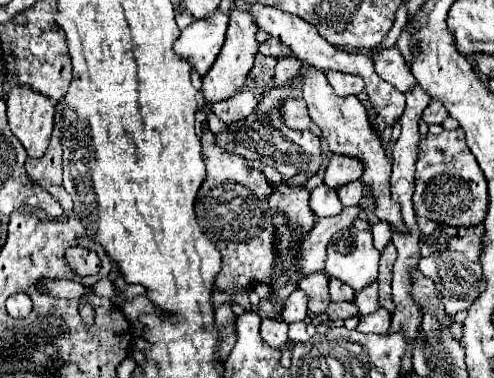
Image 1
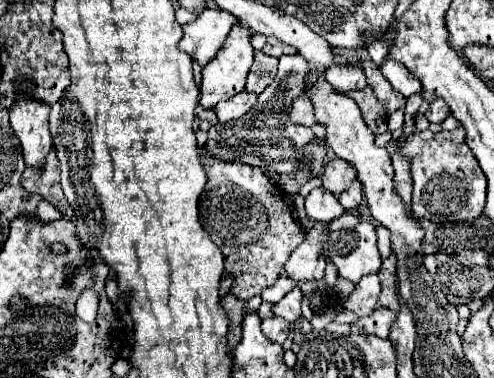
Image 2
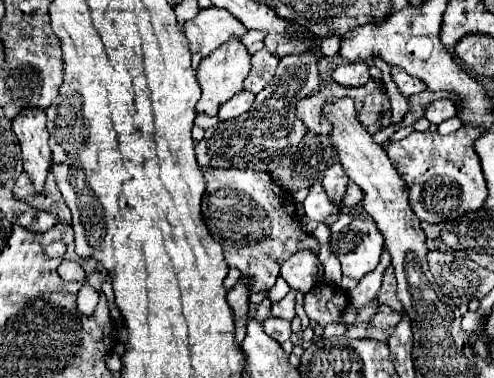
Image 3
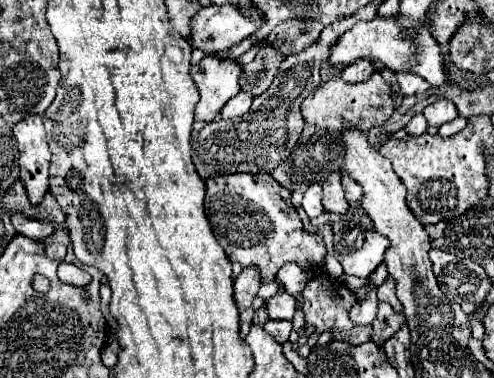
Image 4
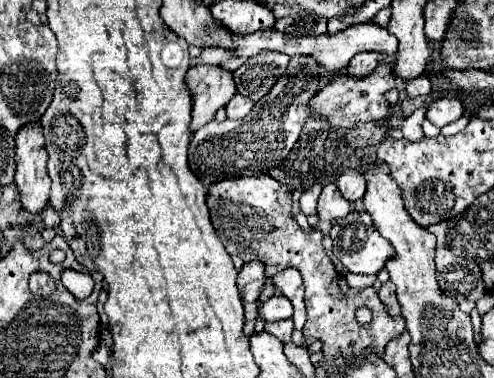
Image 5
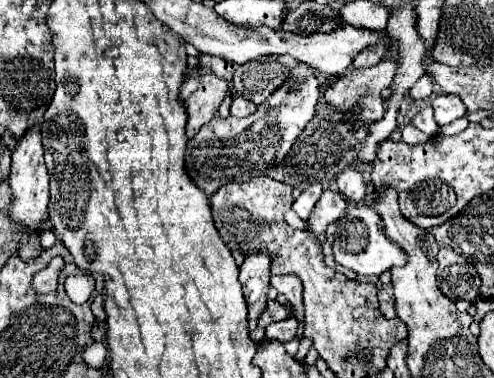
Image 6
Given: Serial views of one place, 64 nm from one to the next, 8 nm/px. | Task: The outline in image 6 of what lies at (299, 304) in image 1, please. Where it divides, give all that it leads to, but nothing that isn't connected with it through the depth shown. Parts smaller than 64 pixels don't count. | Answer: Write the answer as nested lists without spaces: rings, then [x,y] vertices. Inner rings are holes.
[[[270,300],[268,304],[266,304],[266,310],[260,314],[260,320],[258,320],[258,326],[262,326],[262,328],[266,328],[268,324],[272,324],[272,322],[278,322],[278,320],[284,320],[284,318],[288,318],[290,316],[290,306],[286,306],[286,304],[280,304],[278,300]]]

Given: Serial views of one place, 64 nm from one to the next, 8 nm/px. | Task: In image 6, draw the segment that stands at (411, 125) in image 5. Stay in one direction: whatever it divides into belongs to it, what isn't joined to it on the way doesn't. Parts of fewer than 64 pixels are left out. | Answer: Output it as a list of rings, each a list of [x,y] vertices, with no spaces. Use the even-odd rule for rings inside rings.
[[[408,122],[404,128],[402,128],[402,140],[406,144],[422,144],[428,140],[428,136],[424,132],[420,132],[412,122]]]

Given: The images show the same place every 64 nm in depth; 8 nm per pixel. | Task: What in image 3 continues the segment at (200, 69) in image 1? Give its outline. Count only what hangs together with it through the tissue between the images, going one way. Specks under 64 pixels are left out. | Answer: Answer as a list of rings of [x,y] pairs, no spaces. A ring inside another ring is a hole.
[[[216,6],[200,10],[194,20],[182,26],[182,30],[190,44],[190,52],[200,54],[202,58],[210,56],[232,36],[240,38],[248,32],[238,18],[234,18],[228,10]]]

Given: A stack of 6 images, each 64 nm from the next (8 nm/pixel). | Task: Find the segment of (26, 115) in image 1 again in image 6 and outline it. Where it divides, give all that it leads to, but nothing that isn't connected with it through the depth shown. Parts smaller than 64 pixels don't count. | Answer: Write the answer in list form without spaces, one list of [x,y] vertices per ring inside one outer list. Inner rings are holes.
[[[40,126],[28,128],[28,132],[20,138],[20,144],[12,152],[12,170],[10,170],[10,180],[12,188],[12,206],[10,206],[10,216],[16,224],[26,224],[28,228],[40,230],[42,220],[48,218],[48,200],[50,200],[50,176],[46,172],[44,164],[44,148],[42,148],[42,136],[40,136]]]

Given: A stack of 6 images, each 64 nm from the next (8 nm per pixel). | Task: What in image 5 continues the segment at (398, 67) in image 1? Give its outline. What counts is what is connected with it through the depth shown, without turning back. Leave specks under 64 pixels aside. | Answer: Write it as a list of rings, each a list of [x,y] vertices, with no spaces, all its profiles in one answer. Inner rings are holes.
[[[418,76],[418,78],[412,78],[412,80],[406,80],[404,82],[404,90],[410,98],[416,98],[416,96],[422,96],[422,94],[428,94],[432,90],[432,84],[428,80],[428,76]]]

